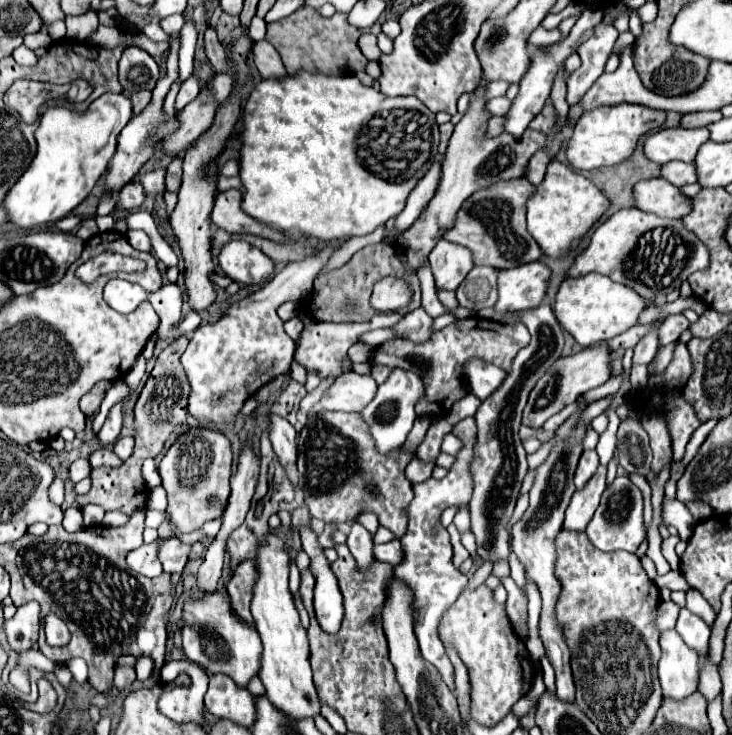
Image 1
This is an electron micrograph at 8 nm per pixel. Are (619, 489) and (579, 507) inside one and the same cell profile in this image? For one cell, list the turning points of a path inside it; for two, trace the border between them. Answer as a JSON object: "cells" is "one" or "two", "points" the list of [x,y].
{"cells":"two","points":[[585,532],[587,525],[591,522],[599,506],[601,497],[606,489],[606,484]]}

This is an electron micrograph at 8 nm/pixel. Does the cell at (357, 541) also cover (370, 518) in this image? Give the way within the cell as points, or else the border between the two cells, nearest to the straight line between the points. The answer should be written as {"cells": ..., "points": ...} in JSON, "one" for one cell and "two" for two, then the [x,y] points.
{"cells":"two","points":[[355,522],[361,524],[363,527],[365,527],[365,529],[367,529],[367,531],[370,531],[372,534],[374,534]]}

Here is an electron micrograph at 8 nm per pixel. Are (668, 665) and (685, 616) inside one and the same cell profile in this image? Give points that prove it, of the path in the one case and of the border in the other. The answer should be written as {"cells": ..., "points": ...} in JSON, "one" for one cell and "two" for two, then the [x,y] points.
{"cells":"two","points":[[675,628],[677,633],[683,638],[683,641],[691,649],[694,649],[702,660]]}

